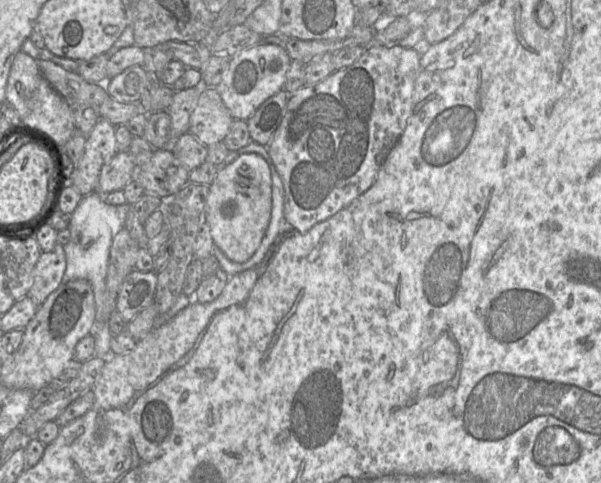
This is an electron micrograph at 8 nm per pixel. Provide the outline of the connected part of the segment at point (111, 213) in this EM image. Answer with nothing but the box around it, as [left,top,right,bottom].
[62,193,130,357]

